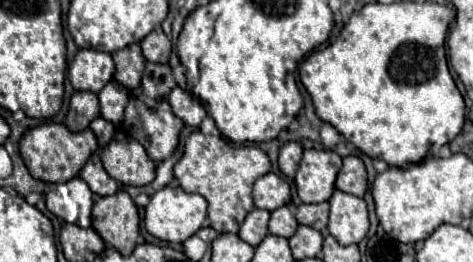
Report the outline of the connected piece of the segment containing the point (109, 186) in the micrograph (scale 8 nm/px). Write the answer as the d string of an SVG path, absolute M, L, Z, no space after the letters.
M97 153L85 163L85 167L81 169L79 177L85 179L89 189L93 193L97 193L97 195L113 195L113 193L119 191L119 185L107 175L107 171L103 169L101 159L99 159Z

